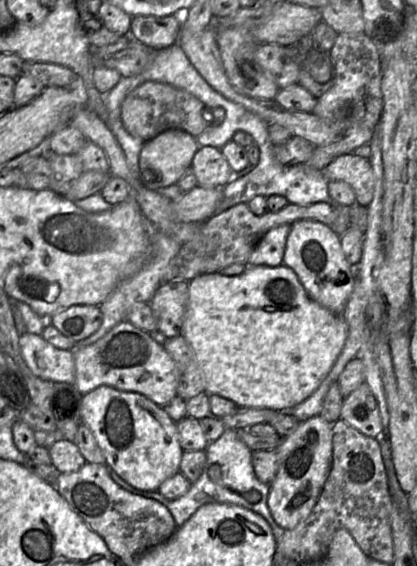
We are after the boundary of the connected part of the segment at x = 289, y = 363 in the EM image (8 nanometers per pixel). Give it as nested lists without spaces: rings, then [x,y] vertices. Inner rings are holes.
[[[285,265],[277,267],[249,266],[242,274],[225,276],[220,273],[202,274],[189,281],[189,297],[182,325],[182,335],[192,349],[205,381],[206,393],[233,401],[238,407],[290,410],[302,403],[320,386],[342,351],[348,334],[342,314],[335,314],[314,301],[306,292],[296,273]]]

